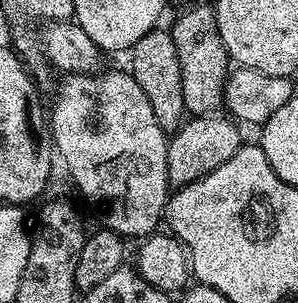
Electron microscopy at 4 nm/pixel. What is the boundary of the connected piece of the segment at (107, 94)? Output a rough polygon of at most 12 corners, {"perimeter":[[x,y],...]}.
{"perimeter":[[129,71],[65,77],[50,132],[101,223],[153,236],[168,133]]}

